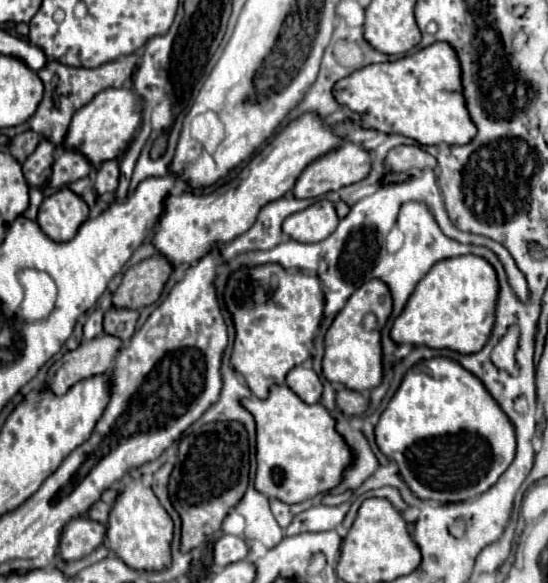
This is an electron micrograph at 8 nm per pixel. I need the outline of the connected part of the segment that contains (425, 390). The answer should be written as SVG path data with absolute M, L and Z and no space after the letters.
M445 356L421 360L407 370L399 390L375 426L375 438L381 452L399 464L399 474L411 492L423 500L437 502L463 502L483 494L509 468L517 450L515 426L483 382L459 362Z

